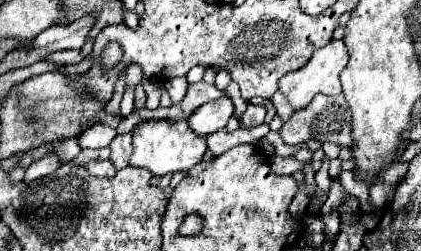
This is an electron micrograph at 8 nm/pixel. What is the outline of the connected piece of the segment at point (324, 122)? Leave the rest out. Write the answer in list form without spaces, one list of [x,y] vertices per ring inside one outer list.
[[[317,94],[311,104],[303,110],[297,110],[289,122],[283,124],[283,128],[279,130],[283,142],[287,144],[303,144],[311,138],[319,140],[319,142],[333,142],[339,146],[351,146],[351,112],[349,106],[345,102],[345,96],[325,96],[325,94]]]

